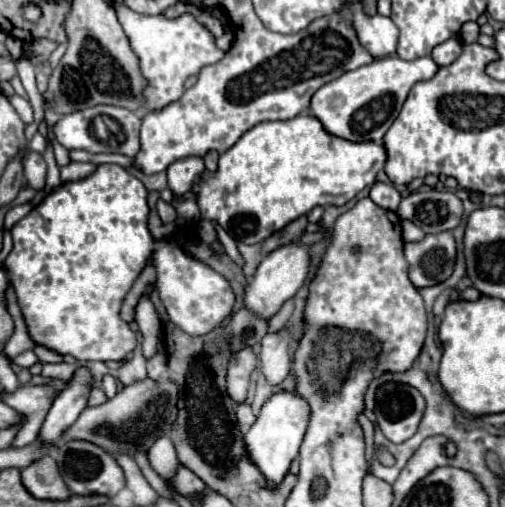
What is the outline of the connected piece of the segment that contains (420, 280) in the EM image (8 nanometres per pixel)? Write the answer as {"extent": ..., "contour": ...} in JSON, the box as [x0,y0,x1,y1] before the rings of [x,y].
{"extent":[404,232,456,288],"contour":[[[452,232],[428,234],[422,242],[404,244],[404,254],[410,264],[410,280],[416,288],[444,282],[456,260],[456,242]]]}

